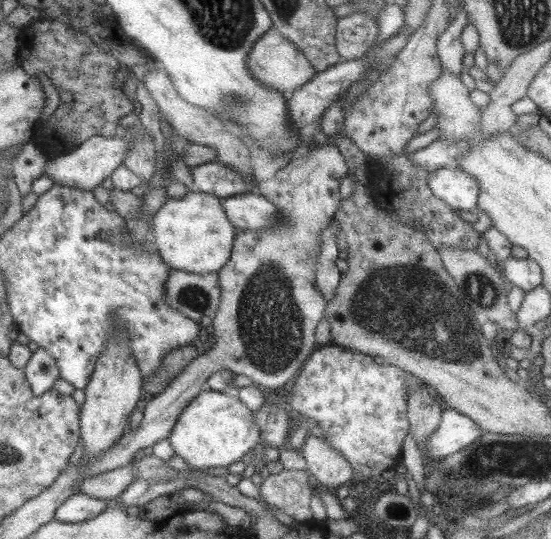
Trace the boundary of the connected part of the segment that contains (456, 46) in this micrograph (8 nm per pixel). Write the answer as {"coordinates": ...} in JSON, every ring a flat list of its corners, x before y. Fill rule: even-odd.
{"coordinates":[[464,16,450,20,450,24,442,30,435,41,437,56,442,67,456,77,460,75,462,55,465,53,460,42,460,32,468,22]]}

